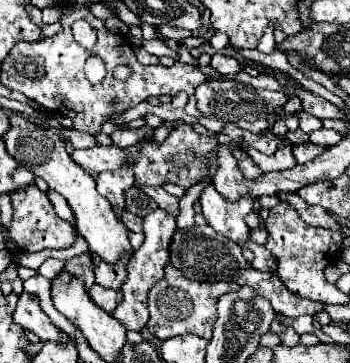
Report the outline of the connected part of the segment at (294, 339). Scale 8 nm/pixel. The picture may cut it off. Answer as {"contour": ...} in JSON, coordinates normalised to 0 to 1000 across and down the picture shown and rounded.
{"contour":[[[791,865],[786,884],[774,893],[780,917],[791,917],[791,923],[797,923],[803,950],[814,950],[814,956],[843,956],[843,950],[854,950],[854,917],[843,917],[843,912],[837,912],[837,906],[826,906],[826,901],[809,901],[797,884],[800,871],[803,865]]]}

